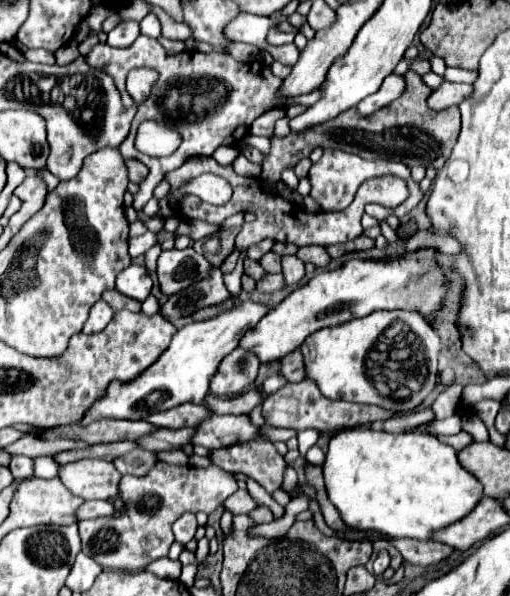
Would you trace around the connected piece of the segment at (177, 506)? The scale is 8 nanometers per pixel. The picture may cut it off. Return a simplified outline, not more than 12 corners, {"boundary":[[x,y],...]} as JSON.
{"boundary":[[159,462],[123,476],[125,512],[81,520],[103,568],[167,556],[183,512],[211,512],[237,488],[219,466]]}

